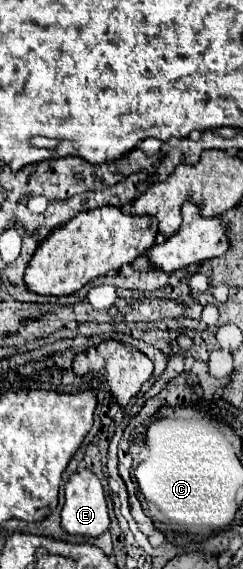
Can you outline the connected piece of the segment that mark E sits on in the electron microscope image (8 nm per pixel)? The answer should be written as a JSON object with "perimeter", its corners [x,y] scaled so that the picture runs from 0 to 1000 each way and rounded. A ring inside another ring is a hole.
{"perimeter":[[[354,822],[288,837],[255,893],[255,928],[305,942],[412,942],[453,924],[436,872],[412,844]]]}

